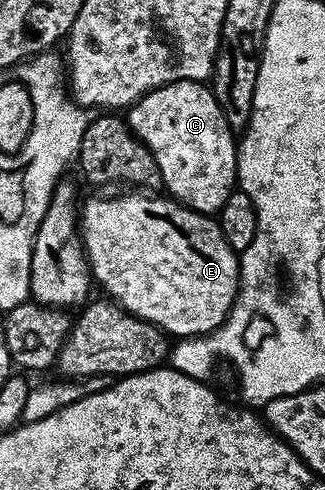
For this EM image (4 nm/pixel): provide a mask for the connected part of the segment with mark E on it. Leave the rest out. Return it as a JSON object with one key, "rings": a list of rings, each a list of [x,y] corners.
{"rings":[[[126,192],[119,198],[90,198],[81,203],[80,206],[80,233],[82,243],[86,248],[87,258],[90,261],[90,273],[93,281],[103,286],[105,293],[109,295],[118,305],[125,307],[130,314],[137,318],[143,318],[146,322],[156,324],[167,335],[175,339],[193,338],[195,336],[205,336],[211,330],[220,326],[223,320],[230,314],[230,309],[234,307],[235,300],[238,299],[238,284],[240,281],[240,258],[235,250],[224,240],[224,232],[218,226],[217,221],[209,214],[201,214],[195,210],[189,210],[181,202],[169,197],[153,198],[150,192]]]}

